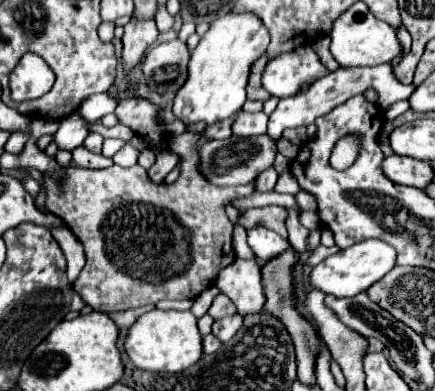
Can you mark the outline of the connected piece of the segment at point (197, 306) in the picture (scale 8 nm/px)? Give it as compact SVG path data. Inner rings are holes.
M211 285L209 289L205 289L199 297L195 297L193 307L191 307L191 313L199 319L203 313L207 313L207 311L209 311L209 307L211 307L213 299L215 299L219 293L221 293L221 291L219 291L215 285Z

